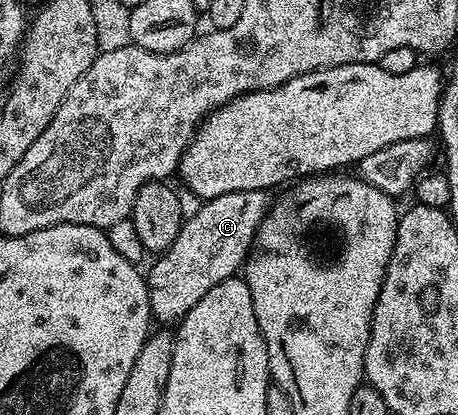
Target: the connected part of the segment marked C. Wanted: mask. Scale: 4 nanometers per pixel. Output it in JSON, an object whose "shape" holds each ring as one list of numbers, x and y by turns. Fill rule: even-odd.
{"shape":[[265,189,218,195,183,221,175,242,155,259,146,276,155,321,180,320,212,287,231,279,245,265,255,234,269,212,272,200,268,196]]}

